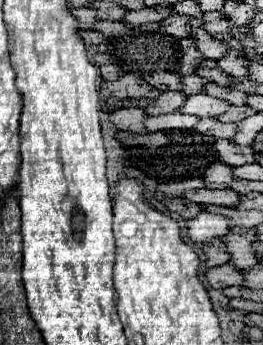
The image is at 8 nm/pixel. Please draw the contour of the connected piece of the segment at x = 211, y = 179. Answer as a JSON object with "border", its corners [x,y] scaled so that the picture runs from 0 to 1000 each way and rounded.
{"border":[[[840,470],[802,475],[779,504],[772,504],[772,528],[787,545],[871,545],[878,539],[878,481],[856,481]]]}

